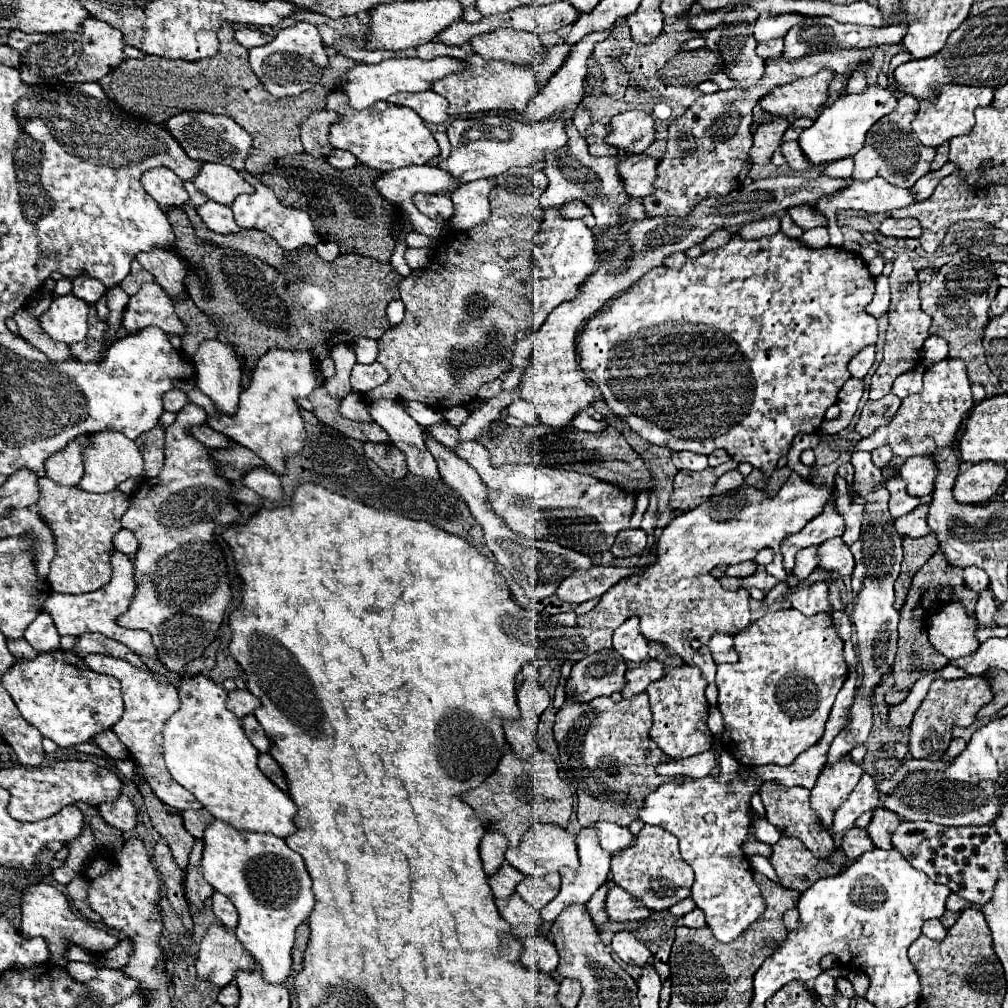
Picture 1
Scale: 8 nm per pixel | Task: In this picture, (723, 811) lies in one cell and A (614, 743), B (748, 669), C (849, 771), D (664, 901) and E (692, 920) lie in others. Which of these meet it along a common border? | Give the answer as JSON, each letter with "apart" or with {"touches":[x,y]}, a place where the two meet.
{"A":{"touches":[648,795]},"B":{"touches":[816,742]},"C":{"touches":[817,777]},"D":{"touches":[679,851]},"E":{"touches":[702,913]}}

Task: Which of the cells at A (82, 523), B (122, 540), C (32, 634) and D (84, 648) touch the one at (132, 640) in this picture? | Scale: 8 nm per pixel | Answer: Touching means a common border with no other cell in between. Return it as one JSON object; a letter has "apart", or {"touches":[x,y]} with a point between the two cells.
{"A":{"touches":[95,589]},"B":{"touches":[122,552]},"C":{"touches":[52,621]},"D":{"touches":[110,638]}}

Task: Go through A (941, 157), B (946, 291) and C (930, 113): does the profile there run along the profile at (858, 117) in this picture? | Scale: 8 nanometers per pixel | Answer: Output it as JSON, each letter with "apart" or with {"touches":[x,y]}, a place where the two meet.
{"A":"apart","B":"apart","C":"apart"}

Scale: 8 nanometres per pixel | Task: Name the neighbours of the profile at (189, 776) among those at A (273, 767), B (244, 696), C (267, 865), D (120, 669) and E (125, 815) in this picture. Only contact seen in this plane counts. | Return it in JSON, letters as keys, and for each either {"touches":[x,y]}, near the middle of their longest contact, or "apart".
{"A":{"touches":[264,774]},"B":{"touches":[229,709]},"C":{"touches":[248,831]},"D":{"touches":[164,758]},"E":"apart"}

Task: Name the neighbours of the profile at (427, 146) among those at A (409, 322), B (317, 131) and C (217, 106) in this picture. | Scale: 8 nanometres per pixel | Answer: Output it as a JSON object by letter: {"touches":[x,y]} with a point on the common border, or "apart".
{"A":"apart","B":{"touches":[331,125]},"C":{"touches":[326,96]}}

